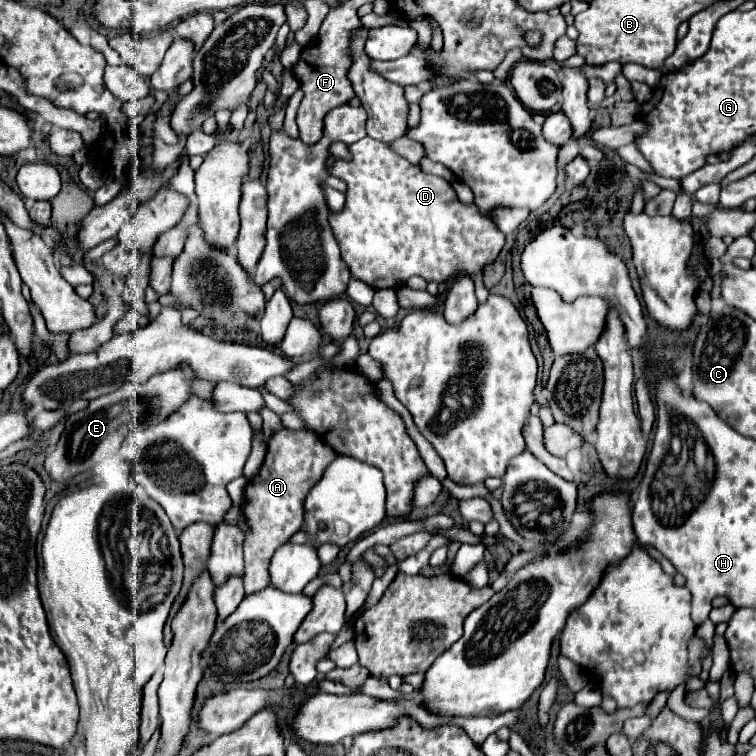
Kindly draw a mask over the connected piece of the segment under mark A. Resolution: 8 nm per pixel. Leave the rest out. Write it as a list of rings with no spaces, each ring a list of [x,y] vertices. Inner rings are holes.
[[[280,429],[272,435],[264,465],[248,481],[244,491],[246,503],[242,511],[252,529],[244,539],[244,589],[248,595],[268,587],[268,561],[274,551],[302,527],[302,503],[308,491],[322,479],[332,459],[336,459],[336,455],[306,429]]]

